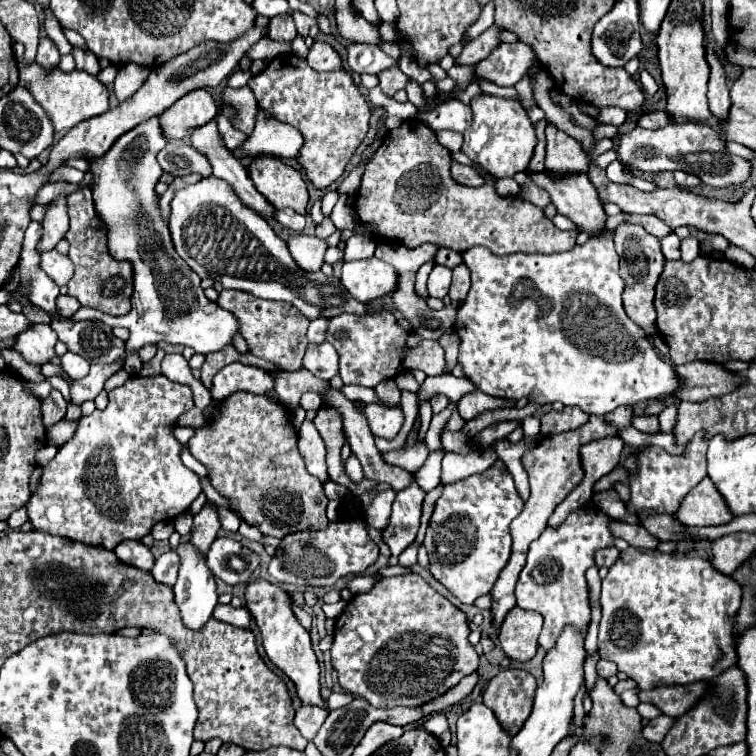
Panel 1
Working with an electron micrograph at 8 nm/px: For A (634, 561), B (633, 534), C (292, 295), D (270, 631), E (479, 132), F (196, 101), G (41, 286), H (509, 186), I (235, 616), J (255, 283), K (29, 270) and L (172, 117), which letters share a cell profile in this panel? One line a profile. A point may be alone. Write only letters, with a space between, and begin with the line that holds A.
A
B
C J
D
E
F L
G K
H
I

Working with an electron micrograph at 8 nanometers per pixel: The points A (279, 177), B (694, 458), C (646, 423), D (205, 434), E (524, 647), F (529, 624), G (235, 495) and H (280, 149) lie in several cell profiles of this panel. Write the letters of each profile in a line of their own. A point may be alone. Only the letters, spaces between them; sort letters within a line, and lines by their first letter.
A
B
C
D G
E F
H

